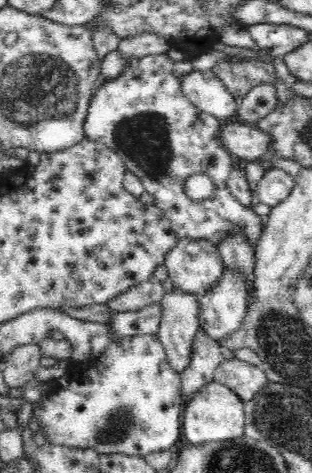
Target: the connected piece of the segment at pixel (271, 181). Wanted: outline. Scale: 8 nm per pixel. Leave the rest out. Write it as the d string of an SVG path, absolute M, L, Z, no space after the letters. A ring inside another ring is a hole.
M276 167L266 168L257 195L264 204L274 207L280 200L284 200L288 196L294 186L294 180L295 177L286 170Z

